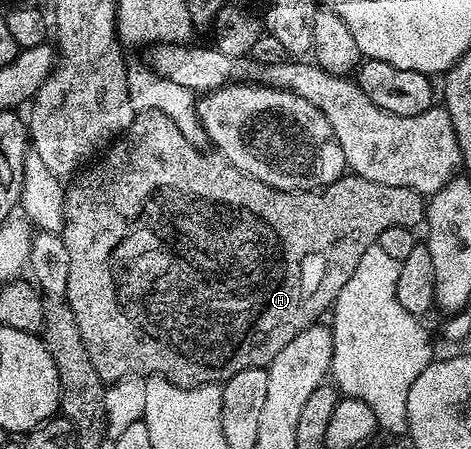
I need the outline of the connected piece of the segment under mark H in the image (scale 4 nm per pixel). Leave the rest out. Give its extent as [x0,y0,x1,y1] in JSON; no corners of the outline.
[63,111,426,389]

